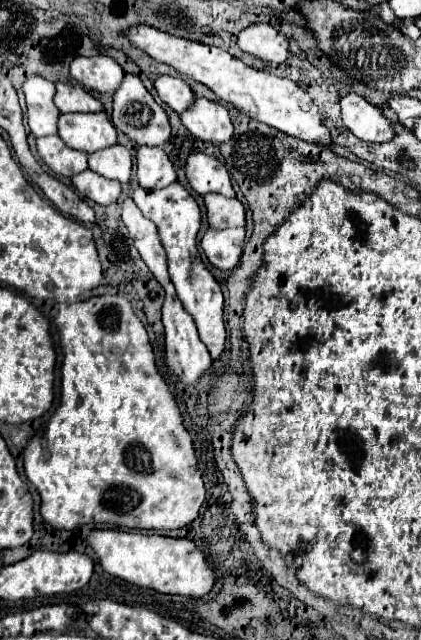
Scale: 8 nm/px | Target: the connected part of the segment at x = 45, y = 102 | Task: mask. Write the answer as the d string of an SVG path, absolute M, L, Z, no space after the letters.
M33 75L23 83L27 103L27 123L35 137L57 133L57 107L53 105L55 85L45 77Z

